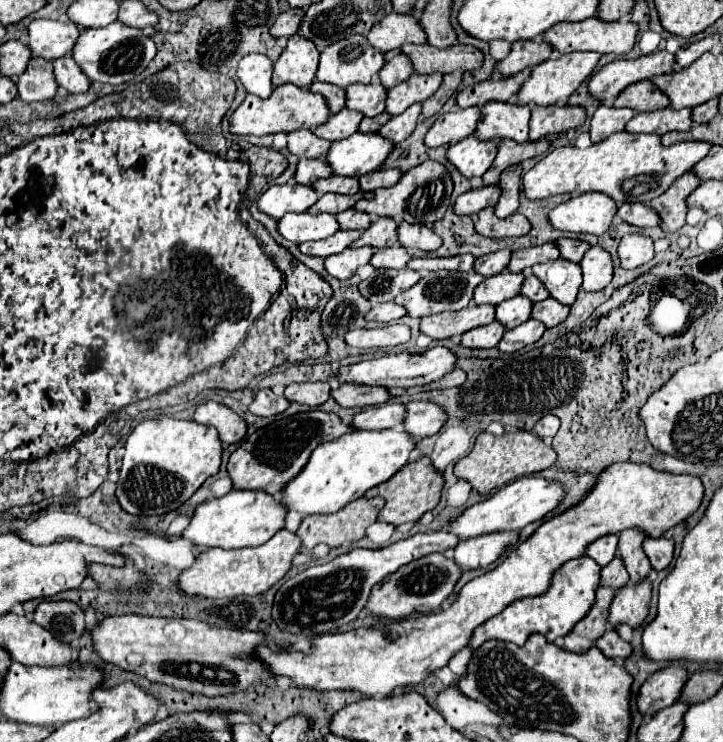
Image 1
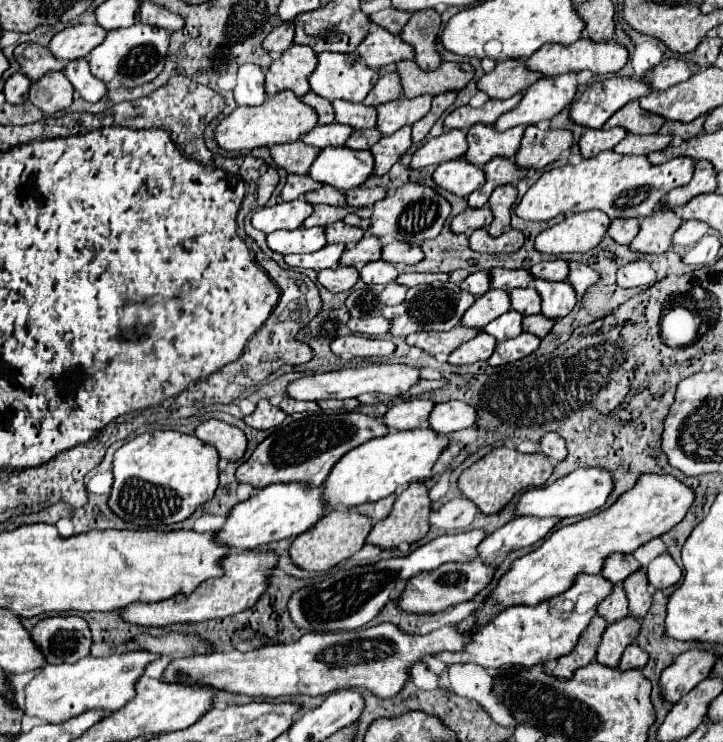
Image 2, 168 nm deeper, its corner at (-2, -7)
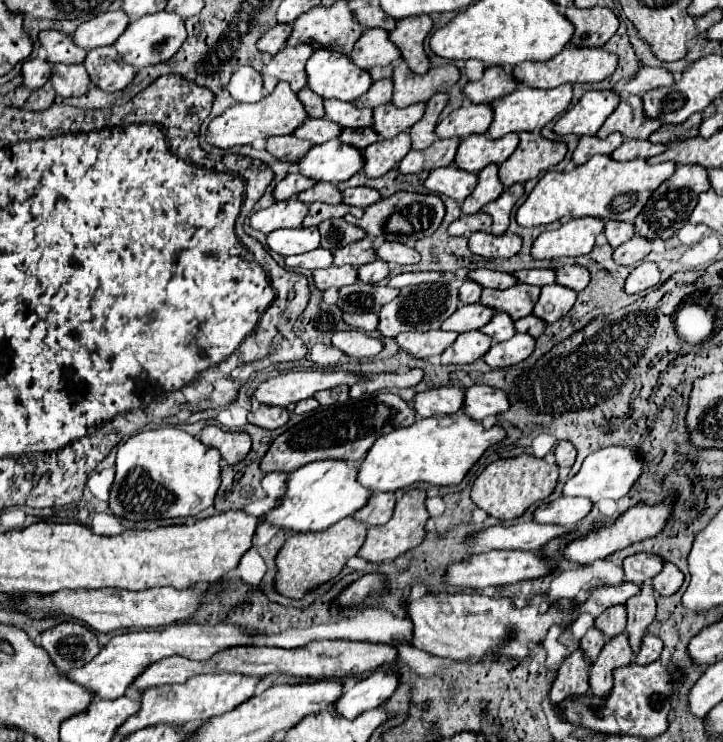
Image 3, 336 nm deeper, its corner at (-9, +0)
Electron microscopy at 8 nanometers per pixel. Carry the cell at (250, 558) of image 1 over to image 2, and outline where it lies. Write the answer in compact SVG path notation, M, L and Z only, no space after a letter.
M273 552L229 554L221 564L225 570L223 578L205 580L203 586L199 586L189 596L177 594L175 598L161 600L155 604L135 602L135 604L119 610L119 614L121 614L123 622L135 624L135 626L153 626L153 628L165 628L171 624L187 624L187 622L195 624L195 622L203 622L203 620L211 620L211 618L225 618L225 616L251 608L259 600L259 596L265 592L267 582L269 582L269 576L263 576L263 572L275 568L275 562L277 562L277 556Z

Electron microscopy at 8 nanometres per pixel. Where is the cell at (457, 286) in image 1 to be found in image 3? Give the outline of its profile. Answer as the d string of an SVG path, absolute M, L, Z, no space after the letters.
M422 283L414 287L400 289L400 295L386 303L380 309L380 325L378 331L384 337L396 337L402 331L430 331L440 329L442 321L446 321L458 309L458 285L452 283Z

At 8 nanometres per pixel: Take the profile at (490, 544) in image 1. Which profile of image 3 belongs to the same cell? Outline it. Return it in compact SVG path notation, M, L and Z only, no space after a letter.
M560 497L556 501L544 503L534 511L532 521L540 525L564 525L572 527L582 517L588 515L592 503L588 499L574 499L574 497Z

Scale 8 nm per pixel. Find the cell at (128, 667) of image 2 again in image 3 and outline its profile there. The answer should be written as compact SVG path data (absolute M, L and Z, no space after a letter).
M178 623L178 625L168 625L162 631L130 631L122 635L114 635L102 651L90 661L84 663L82 667L76 667L68 673L64 673L70 681L86 687L92 691L92 695L98 695L98 699L118 699L126 693L128 685L134 683L138 675L142 675L152 663L172 657L172 655L182 655L188 659L210 659L216 651L222 651L226 647L234 645L248 645L248 631L234 627L234 625L196 625L196 623Z

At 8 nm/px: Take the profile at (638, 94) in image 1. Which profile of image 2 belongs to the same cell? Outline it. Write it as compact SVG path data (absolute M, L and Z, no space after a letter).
M629 102L627 106L623 106L623 110L617 110L603 126L603 130L621 126L625 128L629 134L655 134L661 126L665 124L665 120L661 116L653 116L649 112L645 112L639 102Z

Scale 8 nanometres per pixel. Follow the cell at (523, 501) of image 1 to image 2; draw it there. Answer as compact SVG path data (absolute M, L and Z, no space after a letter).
M601 466L577 468L575 472L559 478L551 486L533 488L533 490L527 490L525 494L521 494L517 514L519 516L541 516L541 518L543 516L559 516L559 518L581 516L581 514L603 508L611 490L613 490L613 476L609 470L605 470Z

